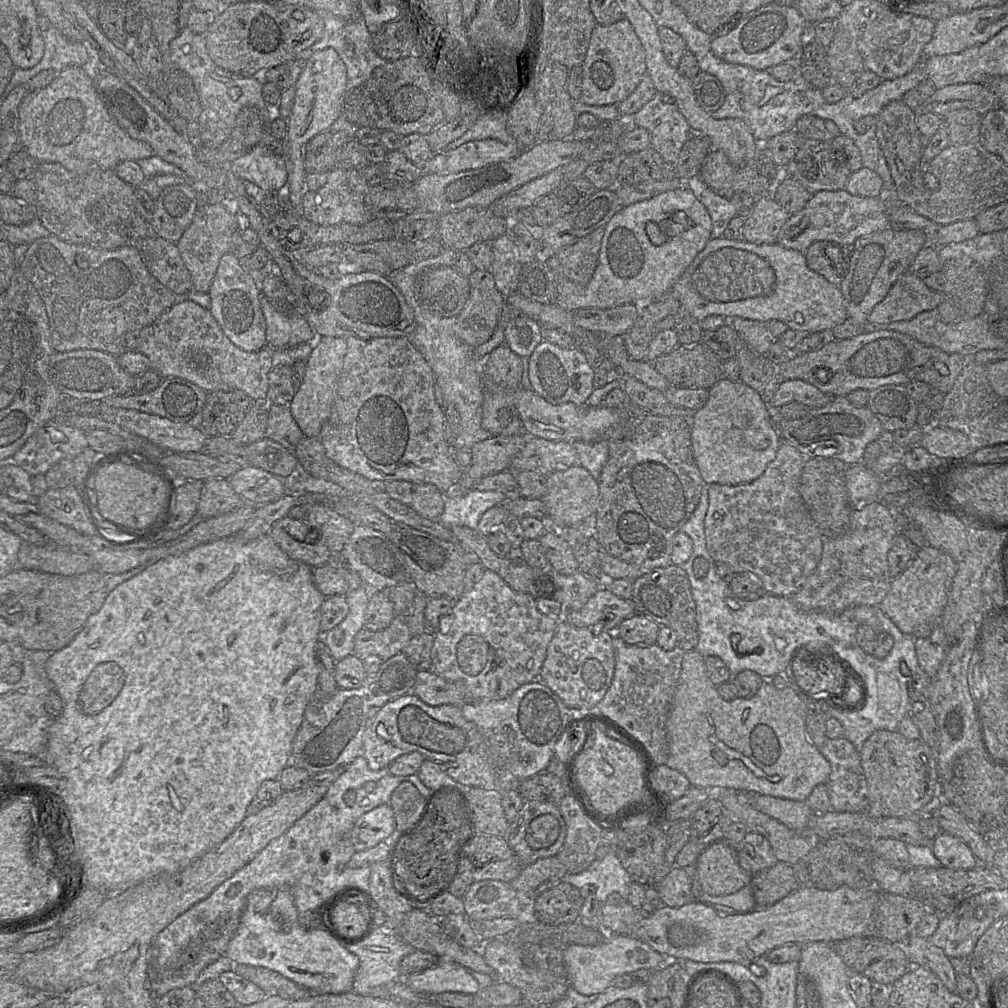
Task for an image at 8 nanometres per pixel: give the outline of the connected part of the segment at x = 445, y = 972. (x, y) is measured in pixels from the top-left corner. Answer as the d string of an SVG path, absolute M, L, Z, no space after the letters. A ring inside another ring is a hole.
M440 960L436 966L402 979L414 990L439 994L445 992L474 995L480 990L472 972L452 960Z

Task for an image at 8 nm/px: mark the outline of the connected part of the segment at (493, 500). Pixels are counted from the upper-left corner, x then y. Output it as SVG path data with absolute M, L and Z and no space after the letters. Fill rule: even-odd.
M473 488L461 496L442 494L444 510L439 520L445 527L460 525L476 530L481 516L487 510L506 501L502 492L494 490Z

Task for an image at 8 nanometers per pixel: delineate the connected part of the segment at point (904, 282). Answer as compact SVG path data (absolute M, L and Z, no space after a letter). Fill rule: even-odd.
M905 272L895 281L886 297L873 308L866 322L889 324L897 321L910 320L923 311L937 308L943 299L944 295L941 292L928 288L923 279Z

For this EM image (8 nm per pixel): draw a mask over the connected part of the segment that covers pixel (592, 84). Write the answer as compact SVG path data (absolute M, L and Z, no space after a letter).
M622 18L610 25L597 24L582 66L579 101L592 106L617 105L626 99L646 74L645 53L630 22Z

